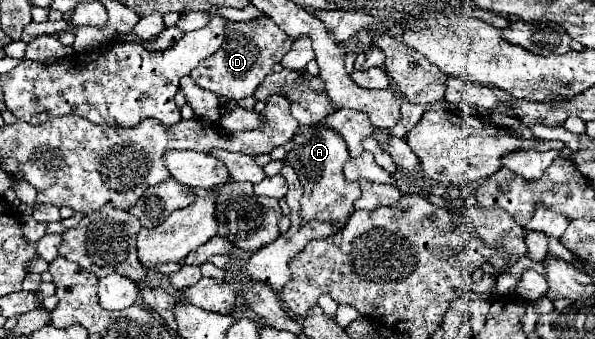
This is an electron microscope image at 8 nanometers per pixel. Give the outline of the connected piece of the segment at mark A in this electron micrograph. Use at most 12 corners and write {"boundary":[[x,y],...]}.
{"boundary":[[300,126],[286,144],[300,220],[340,232],[360,196],[336,132]]}

